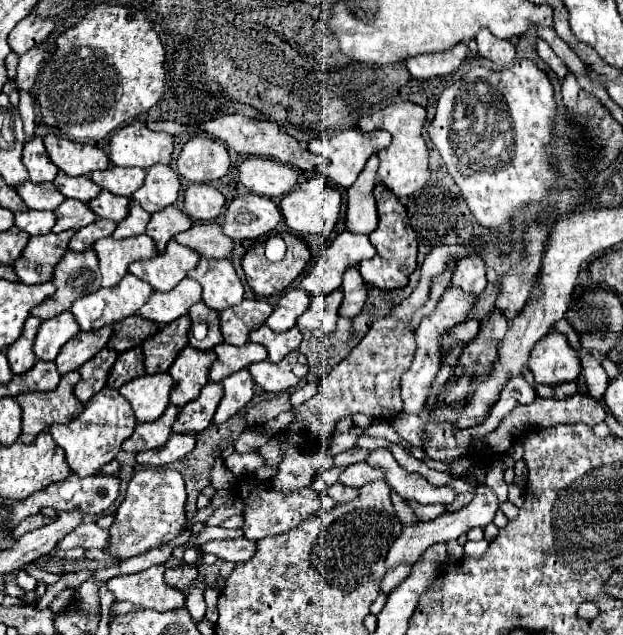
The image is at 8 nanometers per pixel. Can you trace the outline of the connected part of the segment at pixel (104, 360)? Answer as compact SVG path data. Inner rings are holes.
M103 348L99 354L95 354L89 362L85 362L85 366L79 368L79 374L81 374L81 380L75 384L73 388L73 394L77 396L79 402L87 402L91 396L95 396L107 382L107 374L113 366L117 358L117 352L115 350L109 350L109 348Z

